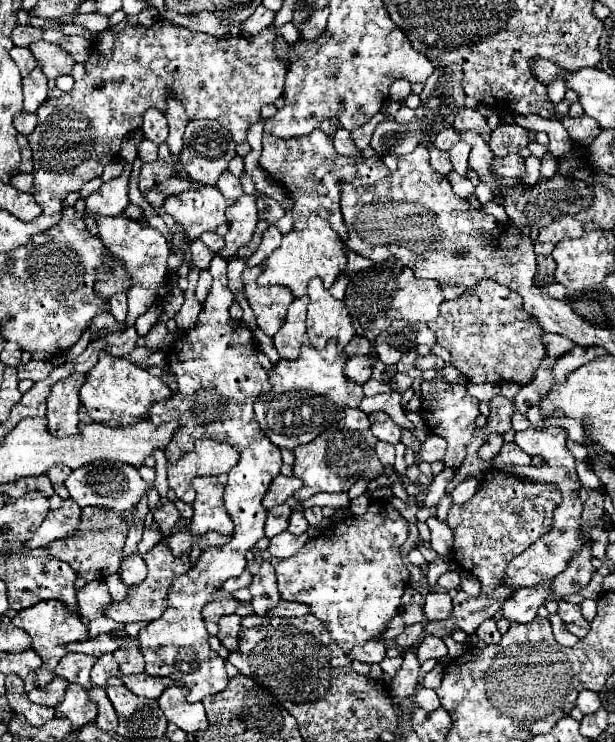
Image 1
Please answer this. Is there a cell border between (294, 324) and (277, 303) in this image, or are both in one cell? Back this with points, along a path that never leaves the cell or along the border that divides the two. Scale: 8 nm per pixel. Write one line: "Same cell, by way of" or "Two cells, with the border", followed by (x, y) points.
Two cells, with the border (273, 338), (279, 332), (279, 329), (283, 326), (283, 323), (285, 322), (288, 313), (289, 305), (291, 305), (294, 299)

